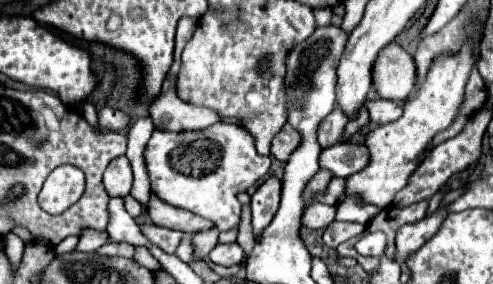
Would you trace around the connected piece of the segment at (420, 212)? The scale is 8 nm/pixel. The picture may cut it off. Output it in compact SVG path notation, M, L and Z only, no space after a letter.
M421 200L419 204L413 204L413 206L407 206L407 208L395 208L395 206L387 206L383 208L367 226L367 232L385 232L387 234L387 252L385 256L389 260L395 260L397 258L397 250L395 250L395 234L397 230L407 224L407 222L417 222L421 218L425 218L427 214L427 200Z

